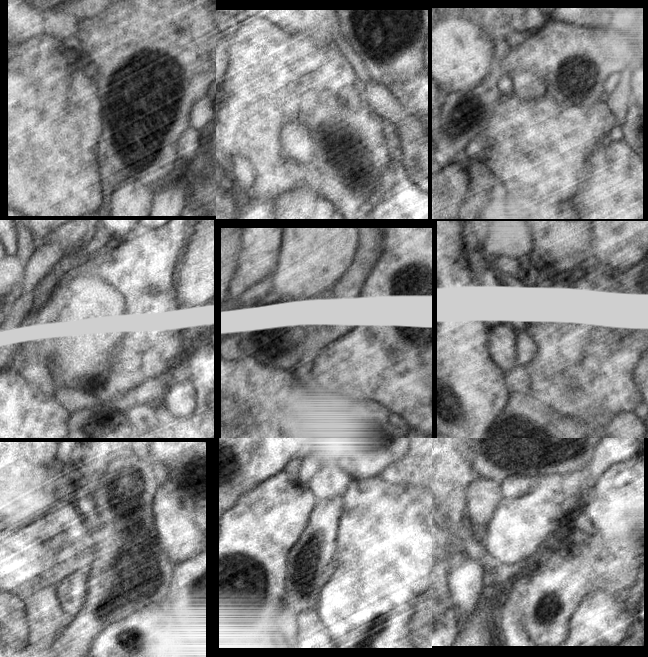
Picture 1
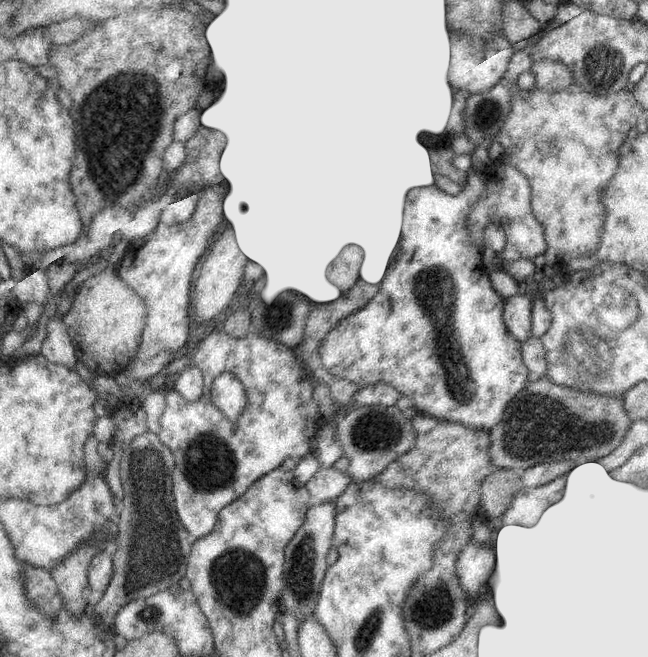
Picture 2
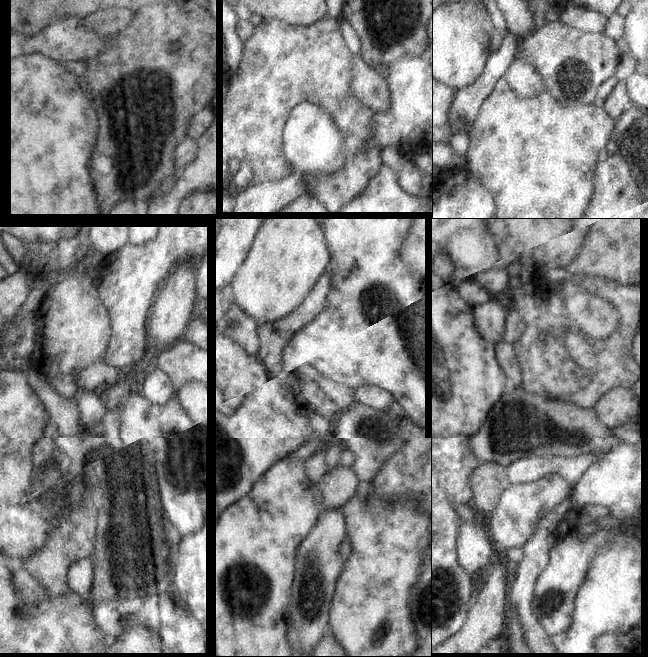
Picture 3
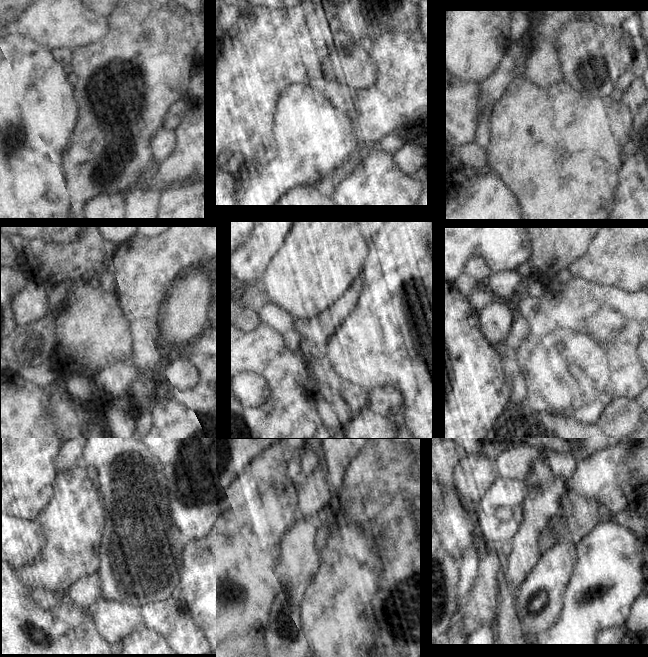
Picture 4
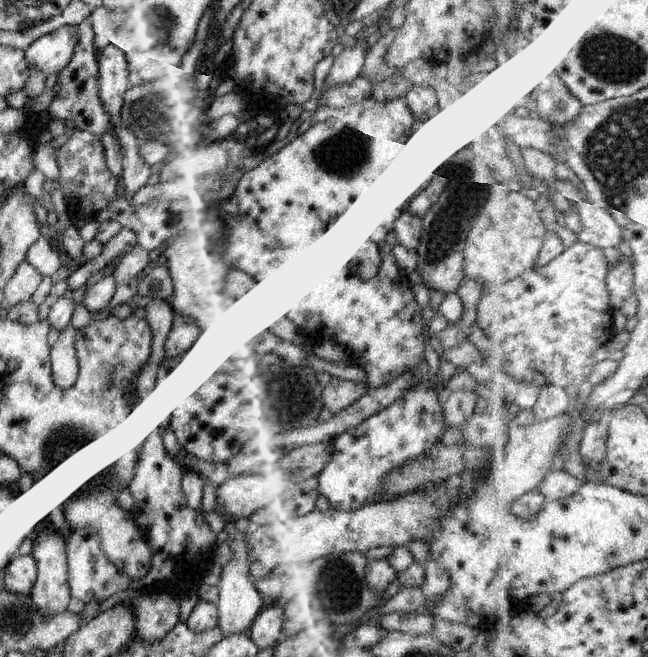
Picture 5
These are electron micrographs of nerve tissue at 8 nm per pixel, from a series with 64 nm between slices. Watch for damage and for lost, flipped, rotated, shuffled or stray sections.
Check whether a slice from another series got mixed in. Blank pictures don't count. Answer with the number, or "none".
5

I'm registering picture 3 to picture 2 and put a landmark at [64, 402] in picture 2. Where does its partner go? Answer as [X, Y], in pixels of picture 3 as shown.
[15, 420]

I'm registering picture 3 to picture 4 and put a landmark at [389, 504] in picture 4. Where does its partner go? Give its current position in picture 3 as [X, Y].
[419, 501]

